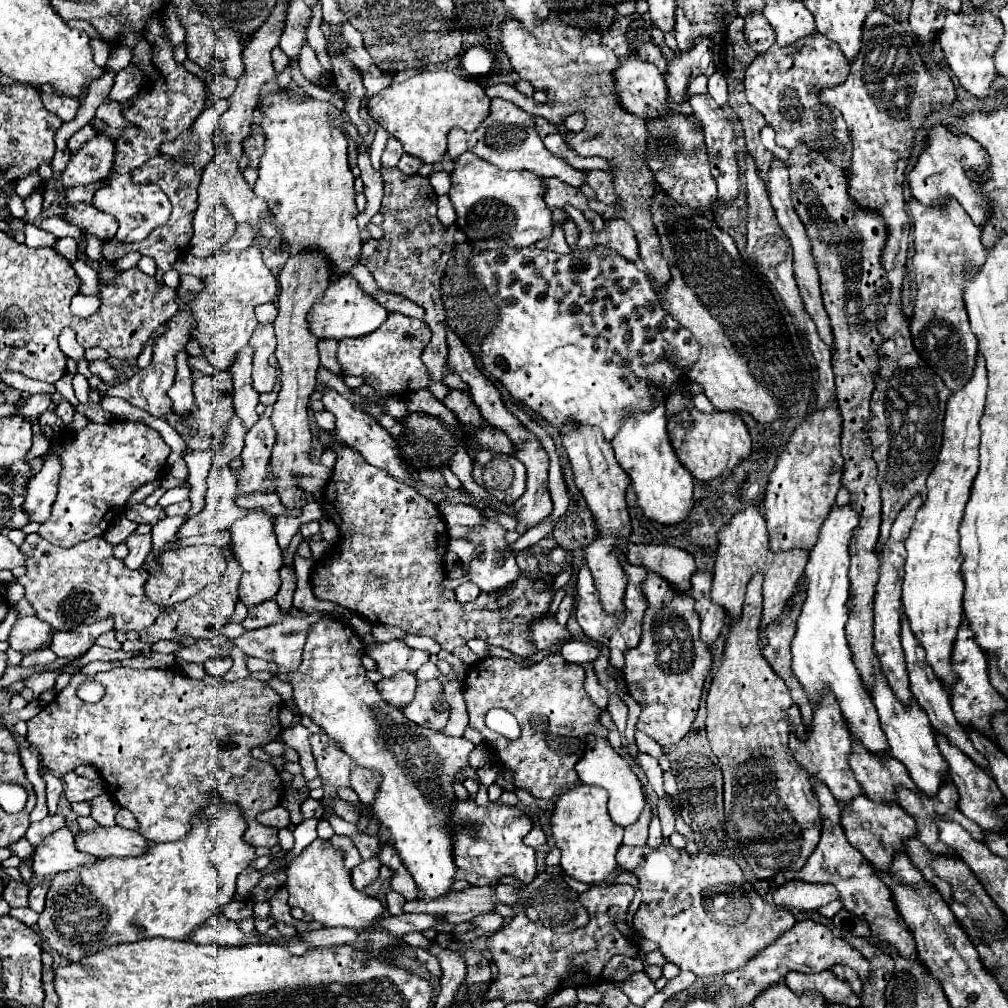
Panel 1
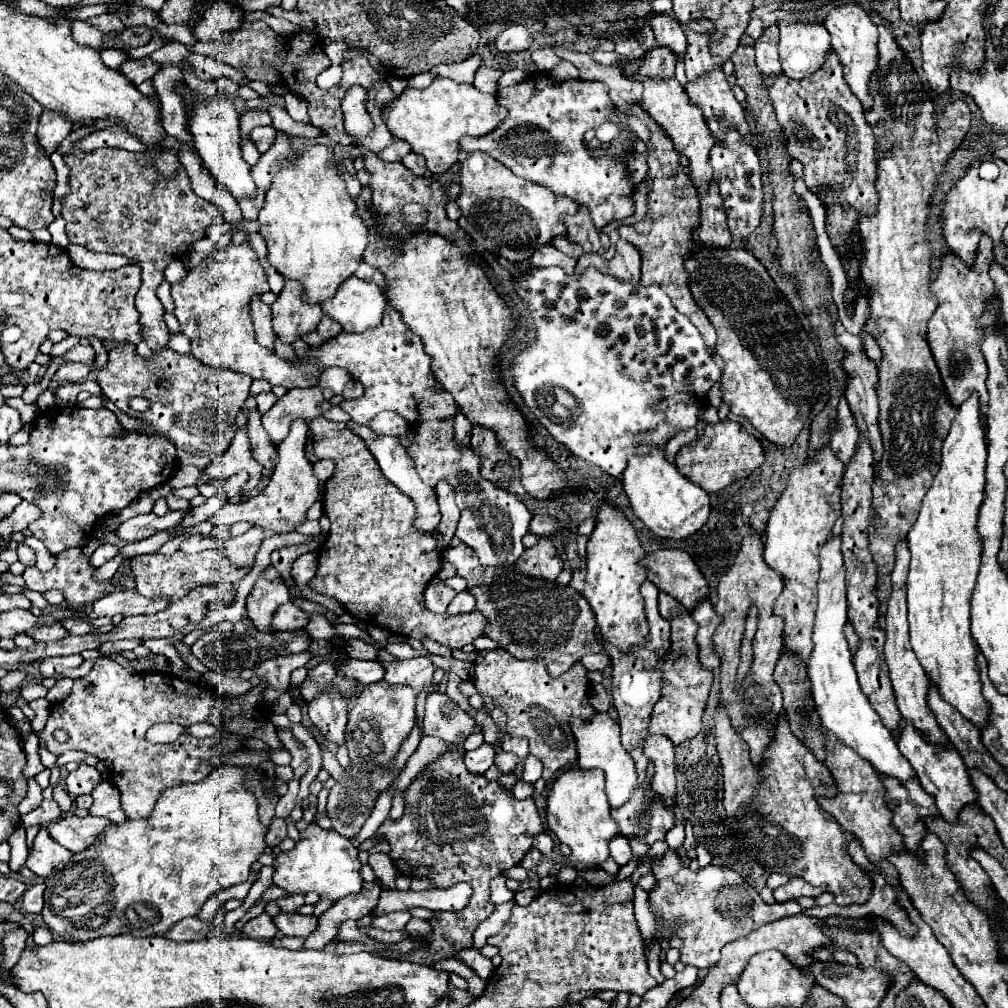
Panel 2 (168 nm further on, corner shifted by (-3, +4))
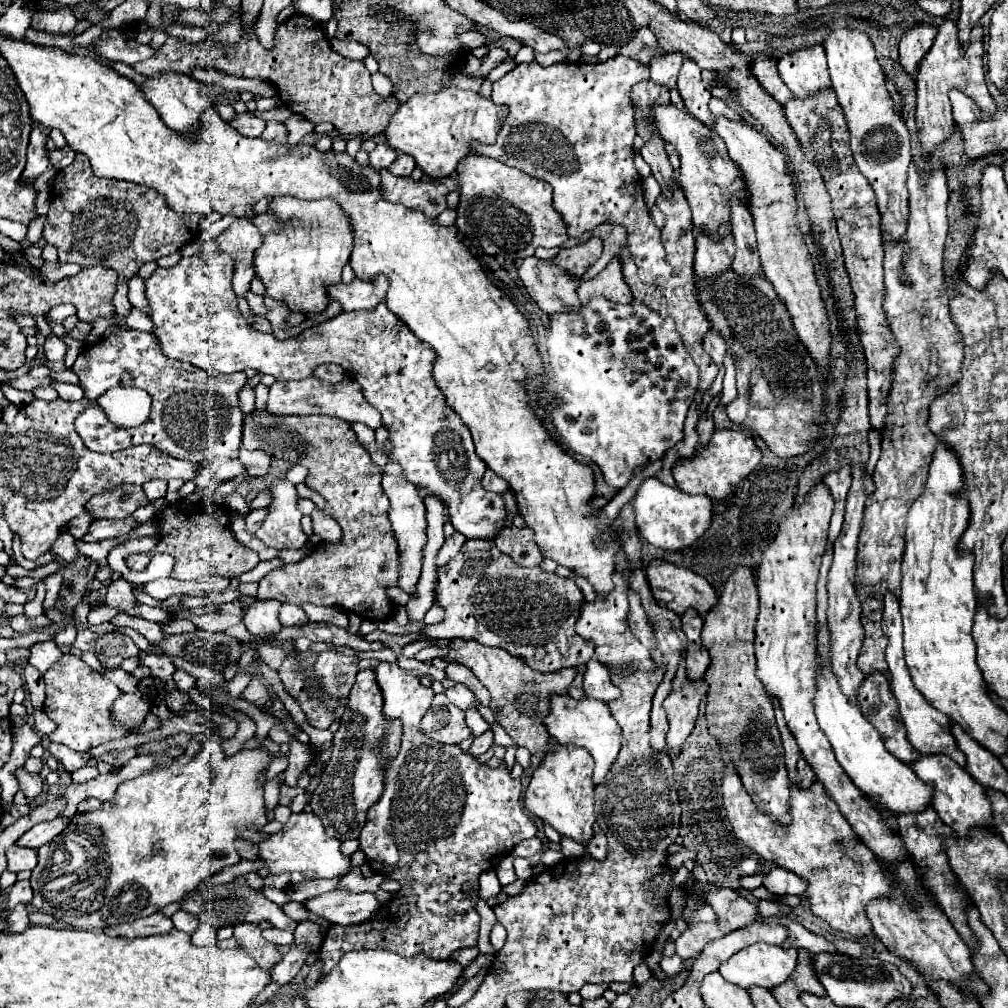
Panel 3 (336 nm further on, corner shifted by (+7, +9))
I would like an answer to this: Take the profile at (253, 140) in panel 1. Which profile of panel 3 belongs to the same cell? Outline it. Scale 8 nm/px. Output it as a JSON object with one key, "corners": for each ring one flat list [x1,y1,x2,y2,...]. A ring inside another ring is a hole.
{"corners":[[243,112,243,114,237,114,233,120,231,120,231,126,243,134,243,136,261,136,263,130,265,130,265,122,249,112]]}

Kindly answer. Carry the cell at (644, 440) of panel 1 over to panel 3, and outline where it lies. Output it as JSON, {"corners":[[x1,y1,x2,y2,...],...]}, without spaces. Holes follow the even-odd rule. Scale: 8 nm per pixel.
{"corners":[[653,476,641,484,641,488,637,490,631,502,633,502,639,534,655,548,661,548,667,552,681,552,689,548,693,542,697,542,707,532,707,528,711,526,711,518,713,518,711,498,701,496,701,494,689,496,681,492,679,488,661,484]]}

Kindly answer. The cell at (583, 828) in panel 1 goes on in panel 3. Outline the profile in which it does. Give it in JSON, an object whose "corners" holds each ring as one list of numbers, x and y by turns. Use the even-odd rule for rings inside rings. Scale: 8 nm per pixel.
{"corners":[[553,744,543,756,543,762,533,772,529,788,525,792,525,808,537,818,551,824,561,836,569,836,579,844,589,842,595,824,593,810,593,758,581,746]]}

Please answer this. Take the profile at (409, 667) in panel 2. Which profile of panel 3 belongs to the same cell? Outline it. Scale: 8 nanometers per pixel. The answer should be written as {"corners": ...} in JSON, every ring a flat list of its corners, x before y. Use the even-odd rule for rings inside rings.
{"corners":[[381,662,377,668,375,668,375,674,377,674,377,682,381,686,381,692,383,692,383,716,387,720,399,720,401,722,401,730,403,730,403,738,401,738,401,748,397,752,395,758,391,758,387,764,385,764,385,792,383,796,379,798,379,802,375,806,371,806,371,810,367,812,369,818,367,818,367,824,365,828,361,830,361,836,359,836,359,846,361,846,361,852,367,856,367,864,373,872,377,874,383,874,383,876,389,876,393,880,397,880,401,884,401,890,399,890,399,896,397,898,391,898,387,904,381,904,381,908,377,910,375,916,371,916,367,922,363,924,357,924,357,926,339,926,339,924,333,924,329,930,327,930,327,936,321,944,321,960,323,960,323,970,321,970,321,976,325,976,327,972,331,972,339,958,345,954,345,952,351,952,351,950,389,950,389,952,397,952,399,956,415,956,419,952,425,952,425,954,431,954,433,958,451,958,451,954,455,950,461,950,461,948,469,948,469,946,475,946,477,944,477,934,479,934,479,914,475,910,475,902,479,900,479,892,477,892,477,878,481,872,485,870,493,870,503,858,507,858,513,850,513,846,525,838,533,838,537,834,537,828,533,824,533,820,525,814,523,806,521,806,521,780,519,778,511,778,509,774,509,768,505,766,499,766,499,768,489,768,485,764,481,764,475,756,471,754,465,754,459,746,445,746,445,744,439,744,431,738,427,738,427,734,423,734,423,730,419,728,421,724,421,716,425,716,425,712,429,710,431,706,431,700,433,700,433,690,431,688,425,688,421,686,419,678,409,674,407,670,401,670,397,664,387,664,387,662],[463,884,471,884,471,892,463,892]]}

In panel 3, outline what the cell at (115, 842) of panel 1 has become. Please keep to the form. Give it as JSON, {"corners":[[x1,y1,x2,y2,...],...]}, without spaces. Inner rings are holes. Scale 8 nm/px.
{"corners":[[55,818,49,822,39,822,35,824,31,830,27,830,27,834,23,834,19,838,19,842,15,842,17,846,25,846,25,848,39,848,49,844,57,834,63,832,63,828,69,824,69,818]]}

